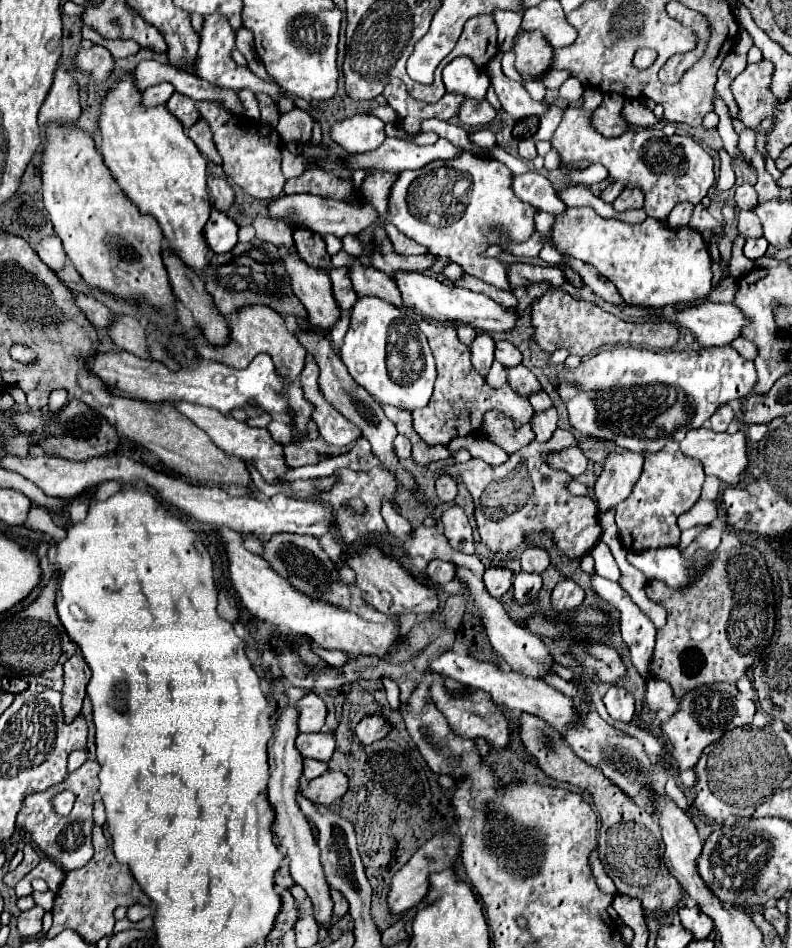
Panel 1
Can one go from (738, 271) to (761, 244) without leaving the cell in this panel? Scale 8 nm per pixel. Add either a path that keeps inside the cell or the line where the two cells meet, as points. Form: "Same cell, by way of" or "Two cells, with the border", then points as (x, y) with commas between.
Two cells, with the border (746, 239), (746, 243), (744, 246), (744, 254), (745, 257), (747, 257), (747, 259), (750, 259), (753, 263)

